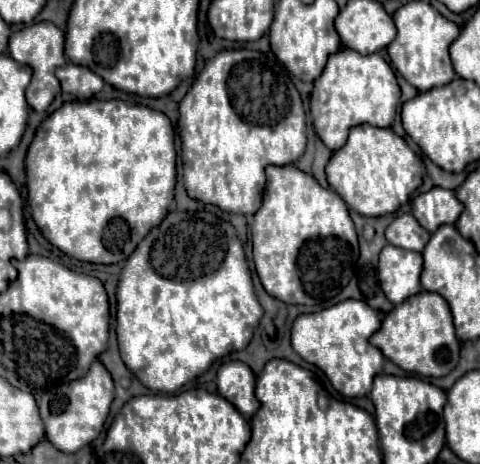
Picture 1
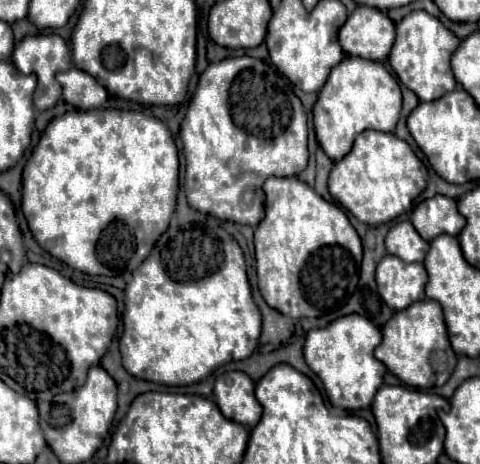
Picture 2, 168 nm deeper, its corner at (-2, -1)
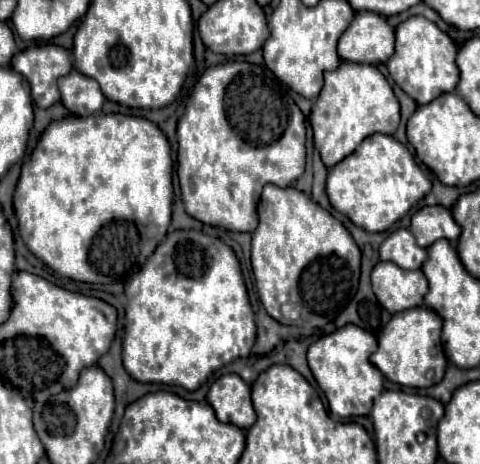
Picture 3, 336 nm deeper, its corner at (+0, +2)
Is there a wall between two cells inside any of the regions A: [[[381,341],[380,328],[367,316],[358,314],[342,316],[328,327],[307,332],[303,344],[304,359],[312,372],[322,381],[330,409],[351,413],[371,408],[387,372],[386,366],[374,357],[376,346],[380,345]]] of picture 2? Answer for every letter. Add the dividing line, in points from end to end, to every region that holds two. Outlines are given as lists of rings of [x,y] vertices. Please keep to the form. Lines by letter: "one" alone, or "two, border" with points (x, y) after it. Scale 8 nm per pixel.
A: one

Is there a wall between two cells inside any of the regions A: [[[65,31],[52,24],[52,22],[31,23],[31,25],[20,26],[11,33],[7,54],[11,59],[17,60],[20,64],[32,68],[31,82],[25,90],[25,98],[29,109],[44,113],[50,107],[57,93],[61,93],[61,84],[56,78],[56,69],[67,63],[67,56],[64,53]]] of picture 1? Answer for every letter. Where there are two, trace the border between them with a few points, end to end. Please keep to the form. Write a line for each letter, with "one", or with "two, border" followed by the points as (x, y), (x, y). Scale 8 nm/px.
A: one

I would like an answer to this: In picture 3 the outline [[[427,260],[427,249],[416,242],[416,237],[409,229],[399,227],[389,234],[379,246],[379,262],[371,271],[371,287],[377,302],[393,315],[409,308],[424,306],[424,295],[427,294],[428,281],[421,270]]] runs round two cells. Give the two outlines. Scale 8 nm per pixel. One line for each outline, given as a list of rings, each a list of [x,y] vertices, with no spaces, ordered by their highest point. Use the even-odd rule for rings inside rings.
[[[399,227],[379,246],[379,261],[395,262],[406,270],[421,269],[427,260],[427,249],[416,242],[409,229]]]
[[[379,261],[371,271],[371,287],[377,302],[393,315],[424,306],[428,281],[421,269],[406,270],[395,262]]]

